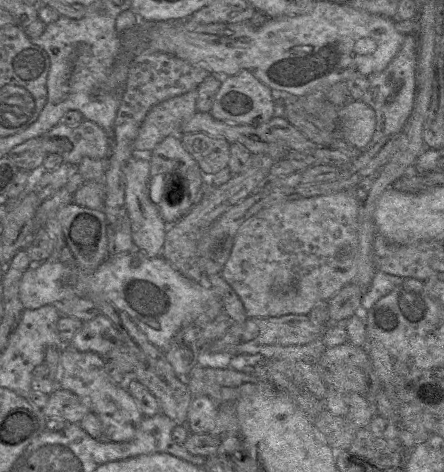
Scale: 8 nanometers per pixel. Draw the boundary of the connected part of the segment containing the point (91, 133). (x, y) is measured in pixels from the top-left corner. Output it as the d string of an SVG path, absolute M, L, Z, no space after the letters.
M84 119L75 127L60 122L40 137L46 154L59 154L64 162L77 166L84 158L108 158L109 134L97 123Z

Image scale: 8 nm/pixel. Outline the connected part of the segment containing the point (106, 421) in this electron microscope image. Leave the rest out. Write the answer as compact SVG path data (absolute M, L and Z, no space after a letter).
M69 344L64 345L56 374L59 388L69 390L79 396L91 409L103 426L107 441L130 441L144 415L133 397L119 384L113 382L106 372L106 360L91 351L78 351Z

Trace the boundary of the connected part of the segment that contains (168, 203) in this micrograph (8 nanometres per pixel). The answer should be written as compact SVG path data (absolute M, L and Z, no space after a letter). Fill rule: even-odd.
M178 134L167 136L150 151L149 195L167 226L185 216L206 193L205 174Z

